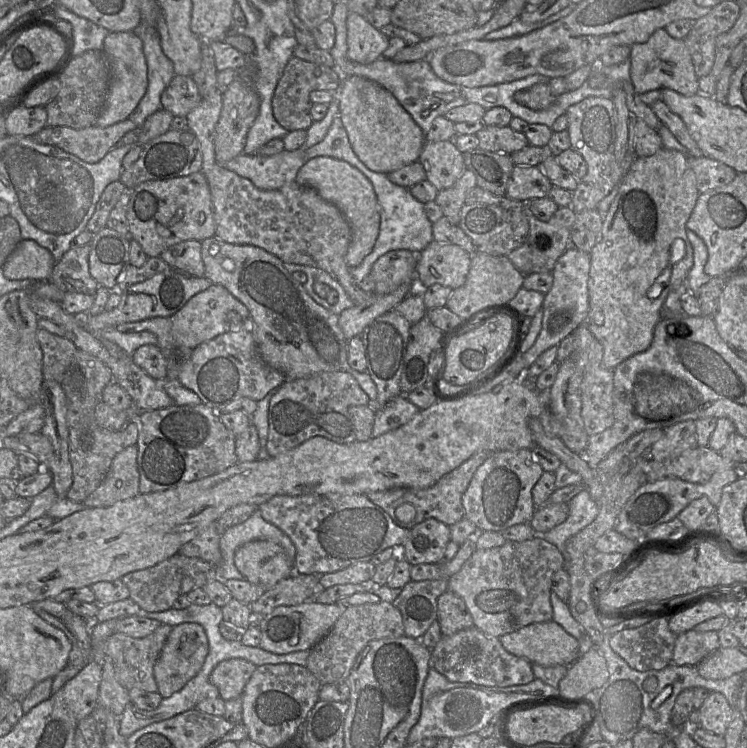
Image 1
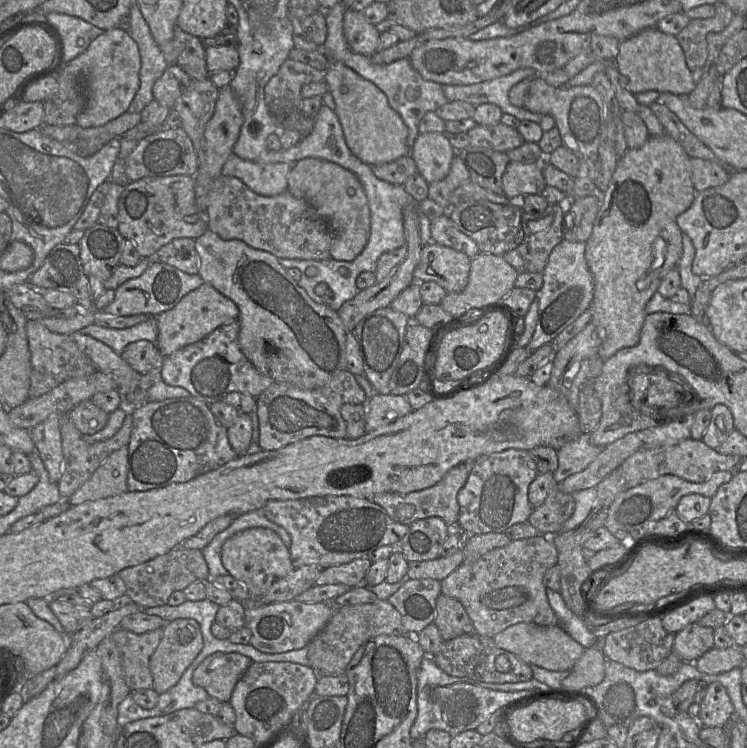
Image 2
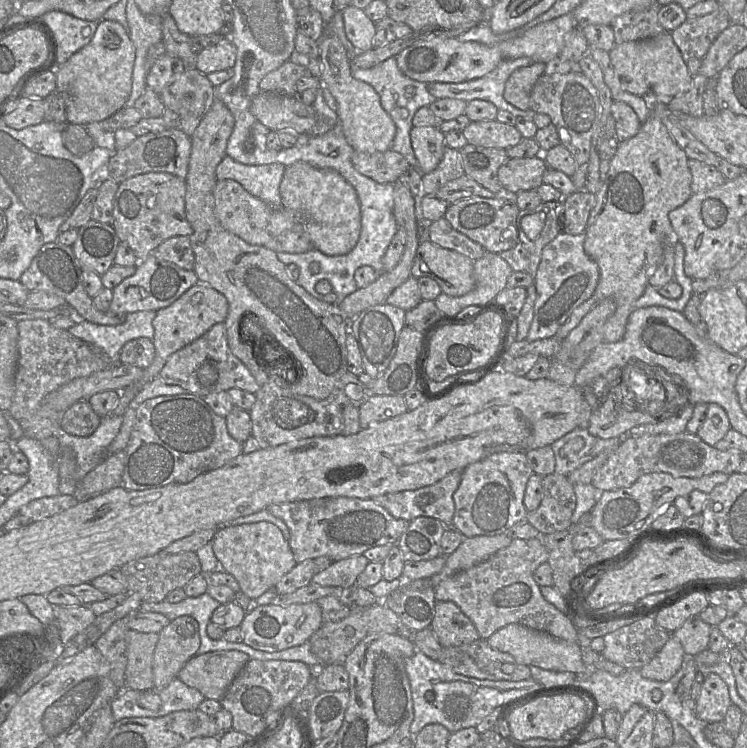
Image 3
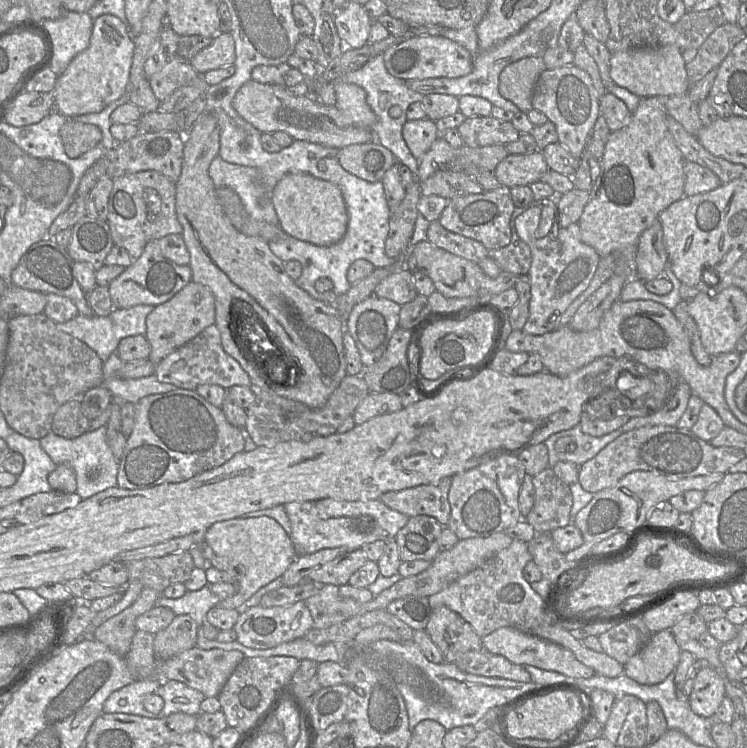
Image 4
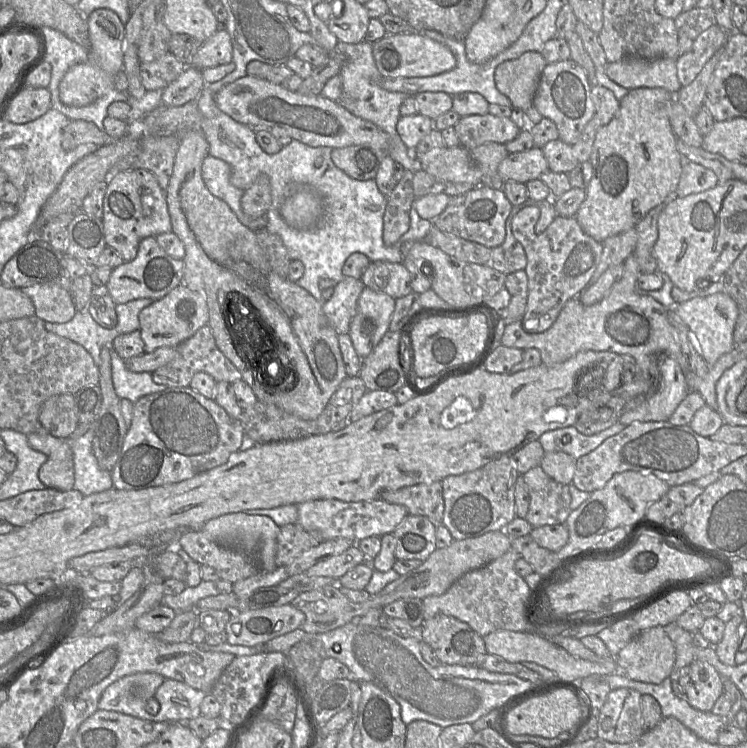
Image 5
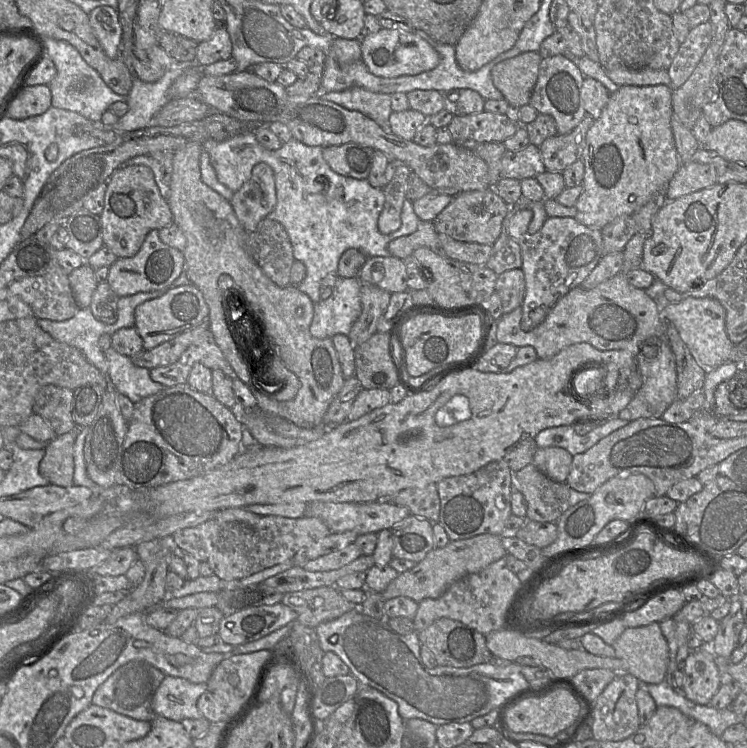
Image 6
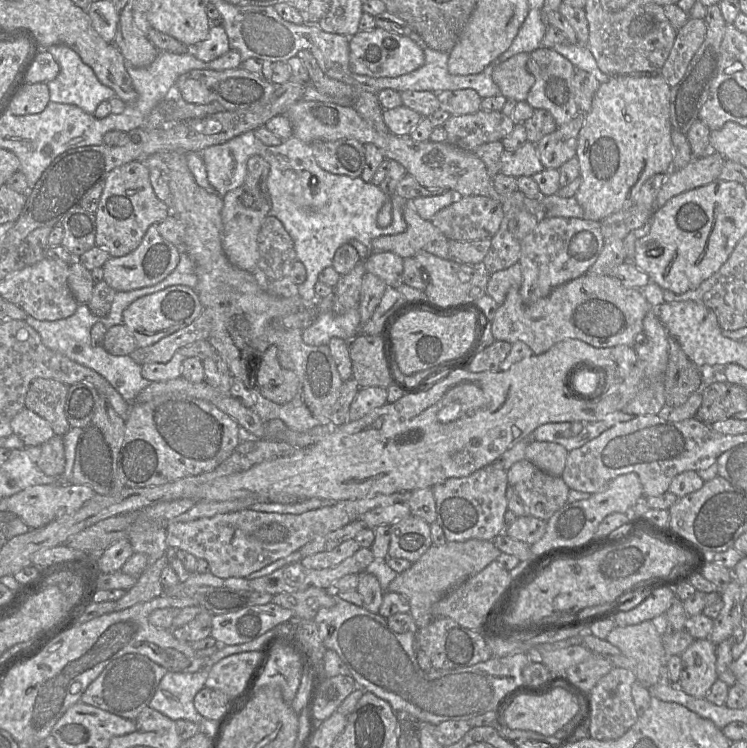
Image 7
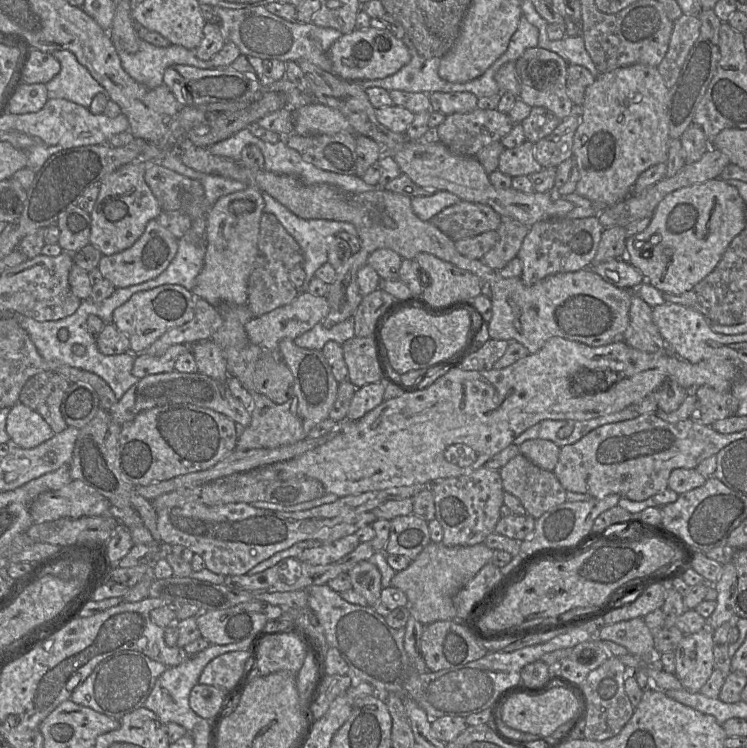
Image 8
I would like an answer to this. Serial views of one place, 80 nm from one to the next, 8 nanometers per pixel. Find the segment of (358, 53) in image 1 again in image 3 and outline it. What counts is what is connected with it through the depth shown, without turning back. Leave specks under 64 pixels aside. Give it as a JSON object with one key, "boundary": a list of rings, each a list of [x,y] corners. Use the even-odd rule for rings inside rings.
{"boundary":[[[348,5],[342,11],[344,30],[348,40],[358,52],[373,48],[373,38],[377,31],[375,22],[370,20],[363,9]]]}

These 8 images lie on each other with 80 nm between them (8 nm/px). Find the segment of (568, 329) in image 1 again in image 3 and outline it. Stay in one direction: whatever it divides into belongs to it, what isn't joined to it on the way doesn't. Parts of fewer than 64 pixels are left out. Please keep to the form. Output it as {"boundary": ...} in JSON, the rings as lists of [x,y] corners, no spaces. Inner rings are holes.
{"boundary":[[[560,232],[542,251],[534,276],[537,297],[527,335],[528,341],[554,337],[572,312],[593,296],[599,281],[599,268],[584,251],[585,234],[570,235]]]}

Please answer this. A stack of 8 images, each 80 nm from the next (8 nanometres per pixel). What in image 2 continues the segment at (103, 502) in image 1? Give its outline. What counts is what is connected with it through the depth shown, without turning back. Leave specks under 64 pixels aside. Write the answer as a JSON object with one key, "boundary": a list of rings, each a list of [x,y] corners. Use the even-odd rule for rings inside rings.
{"boundary":[[[128,447],[114,451],[68,499],[71,506],[116,496],[128,491]]]}

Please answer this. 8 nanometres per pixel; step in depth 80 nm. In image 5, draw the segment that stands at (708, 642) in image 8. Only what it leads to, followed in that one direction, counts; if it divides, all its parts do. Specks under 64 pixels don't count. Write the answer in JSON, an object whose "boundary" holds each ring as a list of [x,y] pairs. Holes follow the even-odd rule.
{"boundary":[[[695,658],[690,666],[690,681],[686,700],[701,711],[711,711],[716,700],[724,693],[722,676],[707,661]]]}

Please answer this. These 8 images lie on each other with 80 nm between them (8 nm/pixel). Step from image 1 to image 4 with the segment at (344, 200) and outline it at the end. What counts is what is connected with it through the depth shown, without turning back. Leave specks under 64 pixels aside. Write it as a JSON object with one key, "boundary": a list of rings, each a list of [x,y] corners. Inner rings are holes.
{"boundary":[[[303,172],[289,173],[272,190],[272,202],[280,227],[294,238],[327,247],[338,243],[346,233],[346,204],[340,188],[332,182]]]}

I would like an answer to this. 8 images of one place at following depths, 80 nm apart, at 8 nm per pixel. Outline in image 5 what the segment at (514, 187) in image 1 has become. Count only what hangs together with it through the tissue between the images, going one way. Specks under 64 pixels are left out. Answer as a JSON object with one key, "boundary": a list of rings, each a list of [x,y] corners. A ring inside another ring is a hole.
{"boundary":[[[533,147],[528,151],[508,153],[499,163],[498,173],[503,181],[526,184],[549,170],[541,148]]]}

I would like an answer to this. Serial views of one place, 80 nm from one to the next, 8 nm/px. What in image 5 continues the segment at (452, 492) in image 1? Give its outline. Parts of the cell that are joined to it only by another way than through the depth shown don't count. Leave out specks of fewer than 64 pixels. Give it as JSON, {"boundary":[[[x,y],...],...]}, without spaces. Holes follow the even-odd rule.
{"boundary":[[[442,481],[403,487],[396,491],[383,491],[379,498],[390,504],[406,507],[409,515],[422,515],[438,527],[442,524],[444,499]]]}

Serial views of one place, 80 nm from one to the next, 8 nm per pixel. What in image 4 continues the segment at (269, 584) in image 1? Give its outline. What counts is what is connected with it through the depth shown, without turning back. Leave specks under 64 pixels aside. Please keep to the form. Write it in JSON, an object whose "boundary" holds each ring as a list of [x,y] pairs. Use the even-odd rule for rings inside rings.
{"boundary":[[[267,516],[216,522],[205,531],[204,540],[217,556],[228,560],[238,571],[237,591],[233,596],[220,600],[217,604],[220,608],[242,609],[247,600],[260,588],[281,577],[296,559],[290,536],[278,522]]]}

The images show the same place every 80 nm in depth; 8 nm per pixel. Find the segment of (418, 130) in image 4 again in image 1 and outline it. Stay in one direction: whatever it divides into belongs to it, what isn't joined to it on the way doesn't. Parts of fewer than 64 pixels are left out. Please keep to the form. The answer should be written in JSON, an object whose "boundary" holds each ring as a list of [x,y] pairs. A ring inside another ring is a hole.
{"boundary":[[[453,140],[425,142],[418,158],[426,173],[426,180],[440,191],[451,187],[465,172],[463,153]]]}

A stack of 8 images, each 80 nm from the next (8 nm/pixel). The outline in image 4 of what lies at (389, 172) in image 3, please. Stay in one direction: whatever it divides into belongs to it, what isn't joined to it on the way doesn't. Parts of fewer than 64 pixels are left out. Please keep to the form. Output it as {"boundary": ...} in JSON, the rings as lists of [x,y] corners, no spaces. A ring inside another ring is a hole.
{"boundary":[[[378,141],[353,144],[339,149],[340,165],[366,181],[381,181],[385,172],[398,163],[393,153]]]}

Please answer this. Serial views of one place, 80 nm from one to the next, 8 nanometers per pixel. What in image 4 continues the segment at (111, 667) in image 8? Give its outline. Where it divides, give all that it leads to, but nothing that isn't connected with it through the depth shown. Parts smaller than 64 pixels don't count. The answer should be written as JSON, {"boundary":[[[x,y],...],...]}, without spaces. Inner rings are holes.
{"boundary":[[[155,677],[136,679],[112,692],[103,704],[102,712],[142,715],[145,718],[157,719],[157,714],[144,708],[143,701],[150,694],[156,693],[156,690],[162,685],[162,680]]]}

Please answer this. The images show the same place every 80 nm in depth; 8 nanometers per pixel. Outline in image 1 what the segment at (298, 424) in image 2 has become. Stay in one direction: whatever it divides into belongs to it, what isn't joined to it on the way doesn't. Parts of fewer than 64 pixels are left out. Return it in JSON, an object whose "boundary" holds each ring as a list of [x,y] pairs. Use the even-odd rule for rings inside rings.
{"boundary":[[[346,371],[328,372],[297,380],[286,380],[272,391],[268,408],[269,432],[266,450],[270,457],[275,457],[289,451],[306,440],[321,436],[339,444],[348,444],[357,441],[355,428],[349,414],[352,406],[369,405],[370,400],[366,392],[360,387],[357,380]]]}

